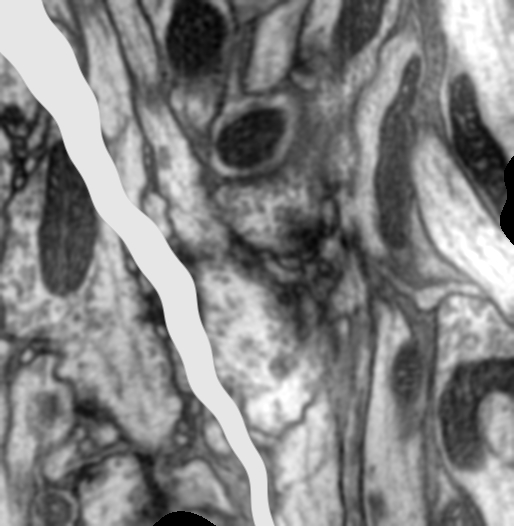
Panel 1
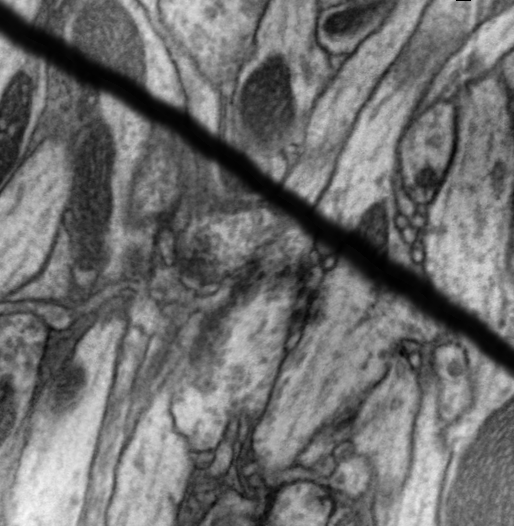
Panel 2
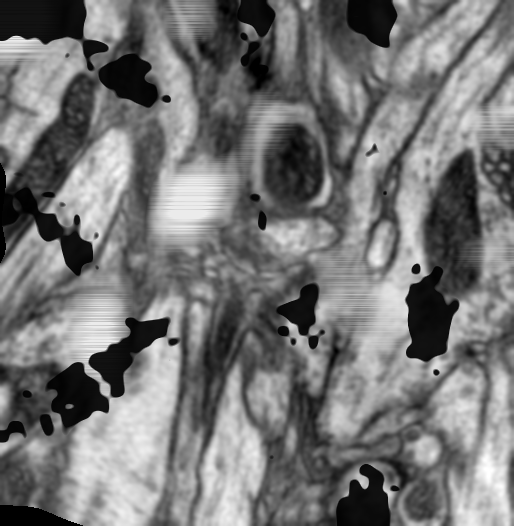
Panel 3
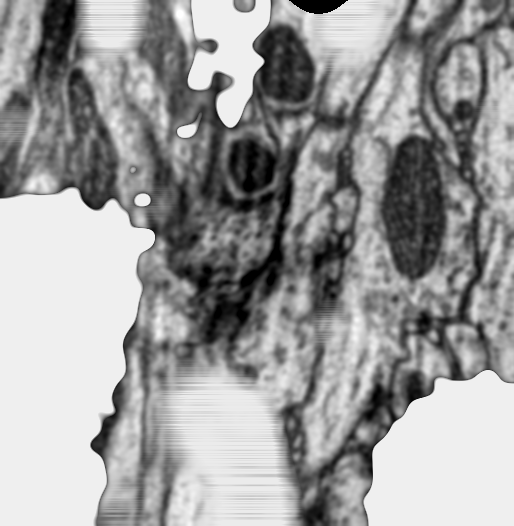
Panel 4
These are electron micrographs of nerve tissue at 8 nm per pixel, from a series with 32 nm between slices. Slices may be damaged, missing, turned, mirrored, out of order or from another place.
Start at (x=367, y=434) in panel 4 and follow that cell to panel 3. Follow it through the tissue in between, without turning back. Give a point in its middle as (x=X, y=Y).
(x=394, y=420)

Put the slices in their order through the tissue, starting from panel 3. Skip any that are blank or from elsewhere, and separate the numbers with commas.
3, 2, 1, 4

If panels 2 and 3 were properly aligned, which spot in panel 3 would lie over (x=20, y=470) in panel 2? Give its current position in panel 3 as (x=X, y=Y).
(x=74, y=433)

